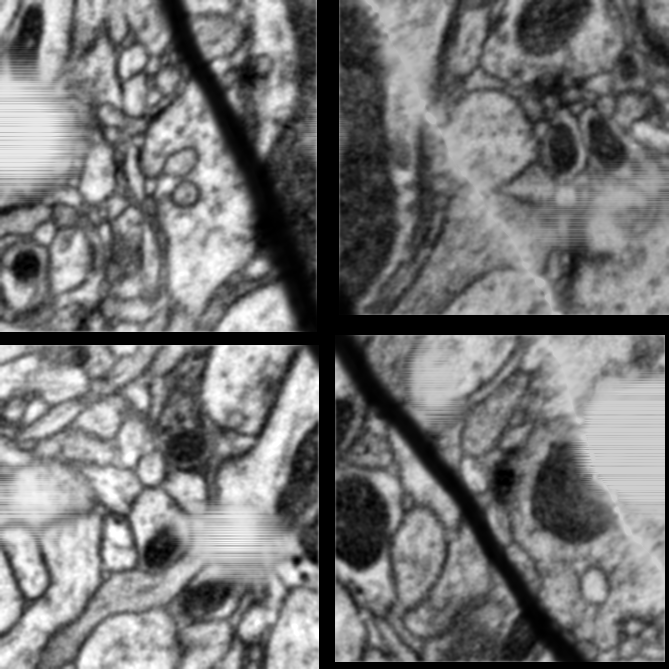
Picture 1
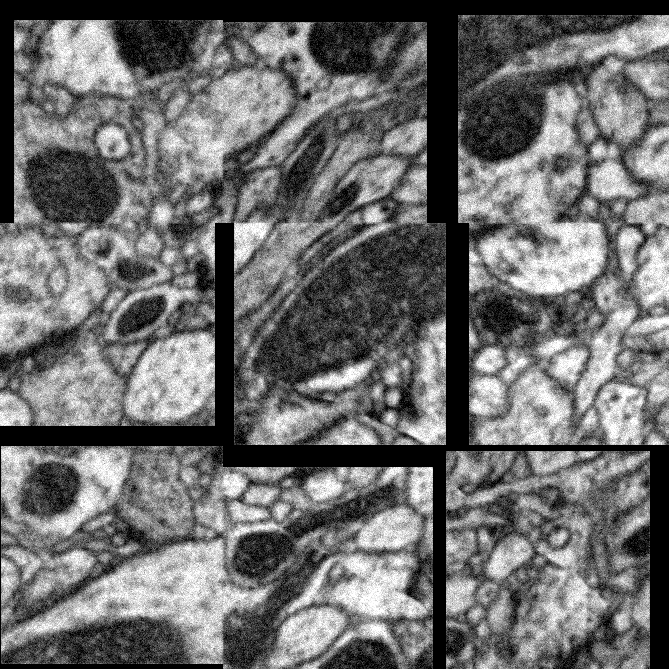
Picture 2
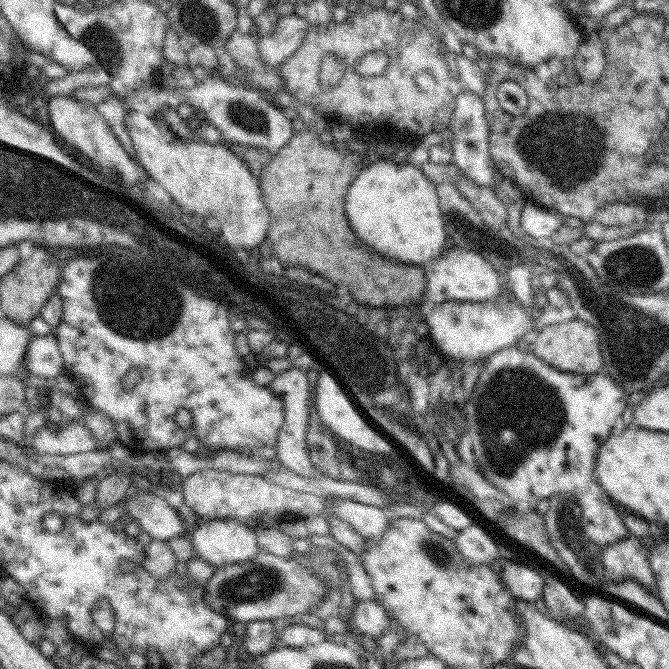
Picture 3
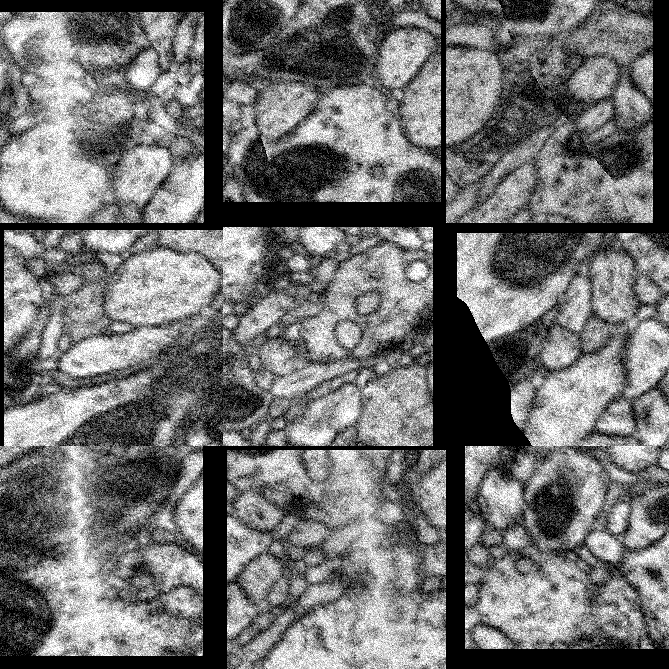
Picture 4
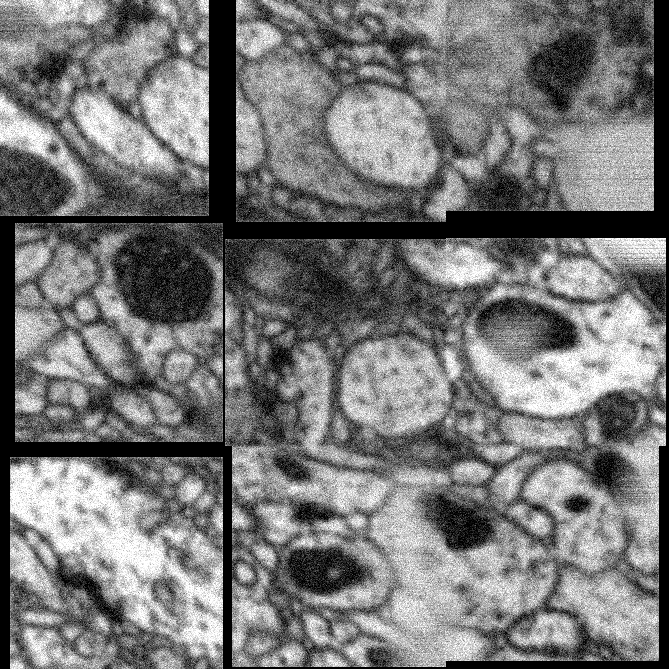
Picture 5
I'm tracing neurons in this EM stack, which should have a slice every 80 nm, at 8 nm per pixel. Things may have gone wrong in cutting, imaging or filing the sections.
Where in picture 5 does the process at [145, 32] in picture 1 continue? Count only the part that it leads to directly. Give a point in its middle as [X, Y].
[70, 394]

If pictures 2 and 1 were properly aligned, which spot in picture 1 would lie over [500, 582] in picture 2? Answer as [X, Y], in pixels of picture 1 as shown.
[75, 206]

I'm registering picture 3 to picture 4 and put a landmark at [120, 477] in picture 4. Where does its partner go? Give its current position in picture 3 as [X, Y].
[346, 344]

